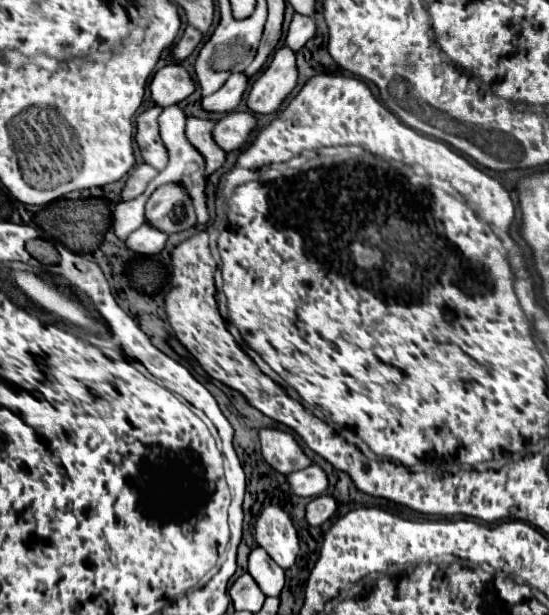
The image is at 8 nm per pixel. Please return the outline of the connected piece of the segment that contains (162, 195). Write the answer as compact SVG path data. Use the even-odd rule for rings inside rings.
M165 184L157 188L145 206L147 222L165 232L175 234L183 232L197 224L193 204L183 188L177 188L177 184Z

